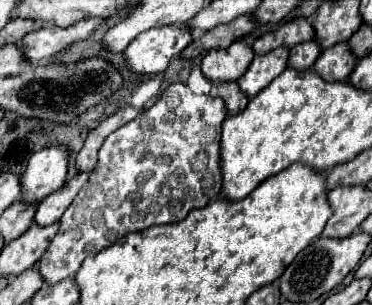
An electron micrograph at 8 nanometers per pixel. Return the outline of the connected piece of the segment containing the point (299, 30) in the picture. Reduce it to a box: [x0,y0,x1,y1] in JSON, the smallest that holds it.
[253,17,315,55]

